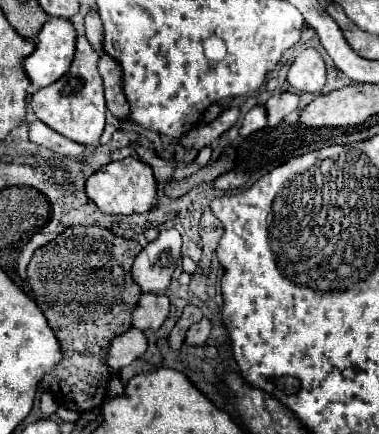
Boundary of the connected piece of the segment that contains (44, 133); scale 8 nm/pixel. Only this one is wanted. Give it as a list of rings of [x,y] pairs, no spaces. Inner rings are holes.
[[[35,119],[35,121],[27,123],[27,125],[29,125],[29,141],[33,141],[33,143],[39,143],[43,147],[49,147],[49,149],[53,149],[53,151],[57,151],[61,155],[69,155],[69,157],[79,157],[85,151],[83,145],[59,135],[57,131],[49,129],[39,119]]]

